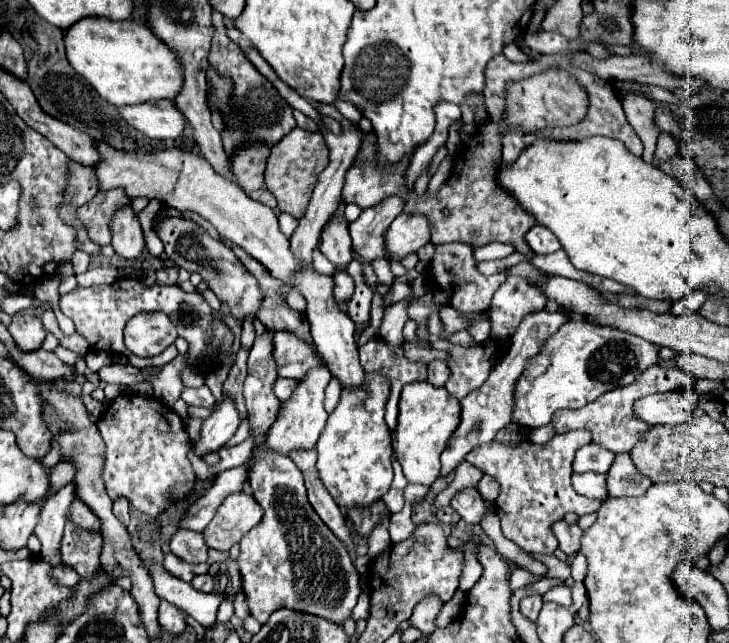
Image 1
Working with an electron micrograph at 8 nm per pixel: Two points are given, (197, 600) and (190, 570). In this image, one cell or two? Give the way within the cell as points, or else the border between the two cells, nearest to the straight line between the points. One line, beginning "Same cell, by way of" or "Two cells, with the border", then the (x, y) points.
Two cells, with the border (161, 563), (162, 566), (171, 575), (174, 575), (176, 578), (182, 579), (183, 581), (191, 582)

